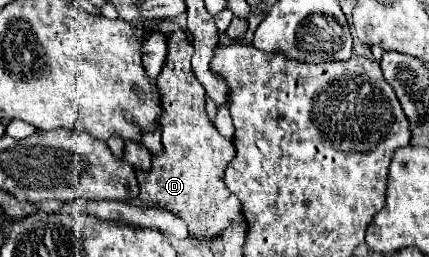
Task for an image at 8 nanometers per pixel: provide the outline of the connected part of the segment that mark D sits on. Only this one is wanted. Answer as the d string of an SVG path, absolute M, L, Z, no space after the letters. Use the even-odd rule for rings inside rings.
M163 20L157 30L165 32L169 38L169 54L161 74L157 76L163 102L163 154L161 158L153 158L149 172L137 170L139 198L179 214L187 222L191 234L205 234L213 238L215 234L221 234L229 222L245 222L241 202L227 190L223 180L225 168L235 156L235 146L217 132L205 114L205 92L191 70L193 46L187 40L187 34L179 28L179 24L169 20Z

